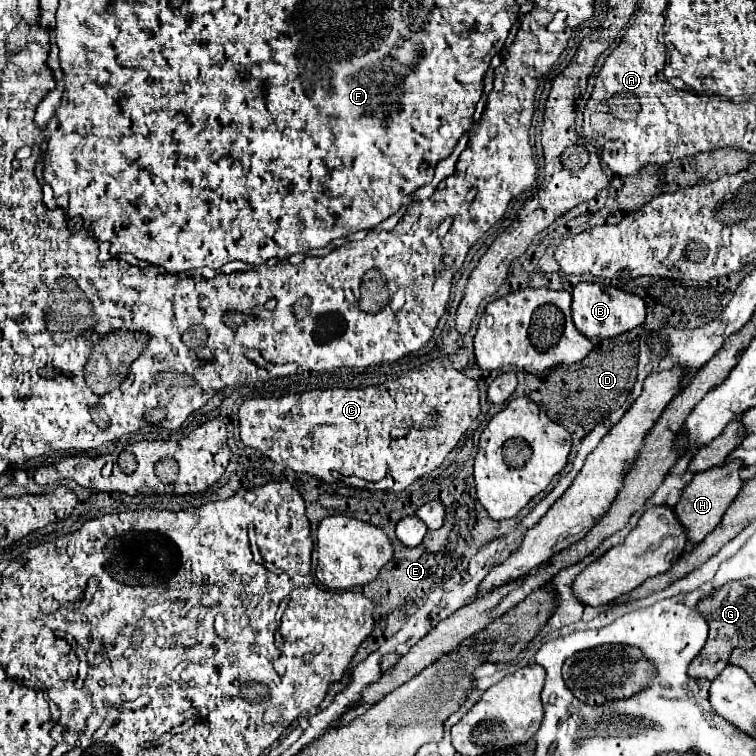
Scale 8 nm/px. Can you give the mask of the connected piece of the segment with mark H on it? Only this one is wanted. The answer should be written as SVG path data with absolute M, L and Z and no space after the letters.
M730 460L730 462L724 462L722 466L712 466L704 472L694 474L692 482L684 488L682 498L674 510L676 510L676 516L678 516L680 524L686 528L688 538L692 542L700 542L706 534L710 534L718 526L726 508L736 498L738 490L742 488L742 478L740 478L742 468L744 468L742 460Z

